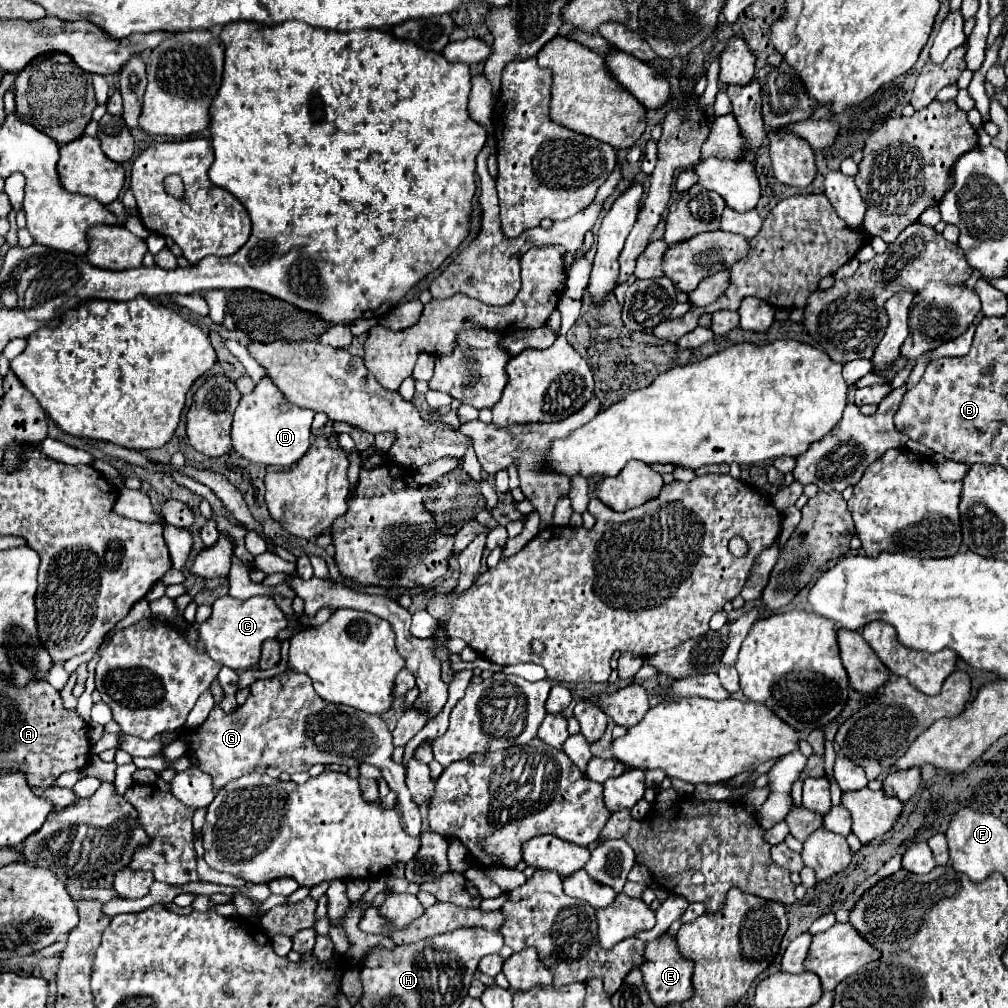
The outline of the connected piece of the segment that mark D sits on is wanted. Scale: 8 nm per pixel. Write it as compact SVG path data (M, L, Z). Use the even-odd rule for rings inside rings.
M264 376L256 388L242 396L240 406L234 412L234 424L232 424L232 442L234 450L248 458L250 462L262 462L262 464L274 464L290 468L294 466L308 450L310 446L310 424L316 412L292 406L284 398L284 394L276 388L276 384ZM286 404L288 410L280 410L280 406Z

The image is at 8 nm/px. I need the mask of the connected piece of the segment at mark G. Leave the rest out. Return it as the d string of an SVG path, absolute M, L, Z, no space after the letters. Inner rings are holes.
M286 670L272 678L256 680L250 686L250 696L244 706L238 706L232 714L224 714L220 708L214 708L206 718L206 722L194 730L194 734L182 732L180 736L190 746L188 756L192 758L194 754L194 766L210 774L216 788L222 788L230 780L236 780L242 774L250 774L250 772L260 772L260 774L268 774L270 778L280 778L282 772L288 772L288 774L306 772L314 764L338 764L346 768L358 768L358 764L364 764L364 762L374 764L382 770L390 790L396 792L398 796L394 808L402 818L404 832L410 836L420 836L420 812L418 812L418 806L412 802L412 796L404 784L404 774L406 774L404 766L392 760L394 746L392 746L392 734L386 722L376 714L368 714L350 706L338 706L322 700L314 692L310 676L304 672Z

